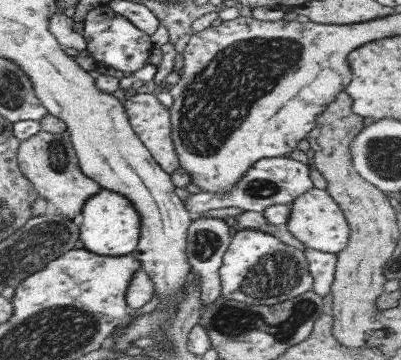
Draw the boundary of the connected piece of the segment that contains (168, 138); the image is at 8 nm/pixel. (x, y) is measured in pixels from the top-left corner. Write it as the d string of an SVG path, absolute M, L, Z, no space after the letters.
M156 91L135 93L124 101L130 123L153 153L160 168L171 175L180 170L182 162L174 144L170 108L156 98Z

